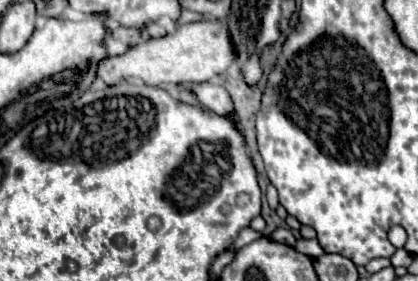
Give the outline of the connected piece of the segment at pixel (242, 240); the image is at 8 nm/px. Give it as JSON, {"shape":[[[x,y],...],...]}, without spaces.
{"shape":[[[244,228],[240,231],[236,240],[230,245],[230,248],[228,248],[228,250],[234,250],[234,252],[236,252],[243,246],[246,246],[252,241],[263,236],[264,235],[262,234],[262,232],[258,232],[250,228]]]}

